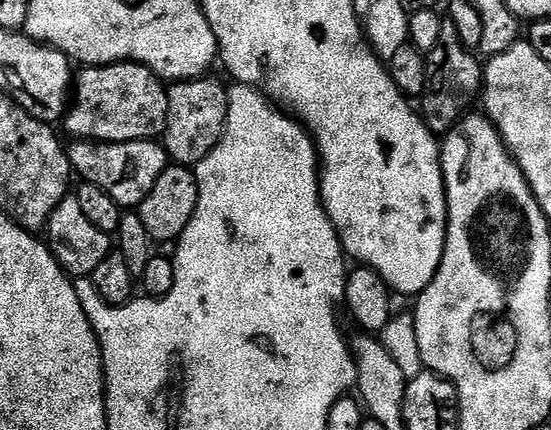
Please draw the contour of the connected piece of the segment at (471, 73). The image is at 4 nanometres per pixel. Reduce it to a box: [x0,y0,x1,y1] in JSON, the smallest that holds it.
[419,20,483,135]

